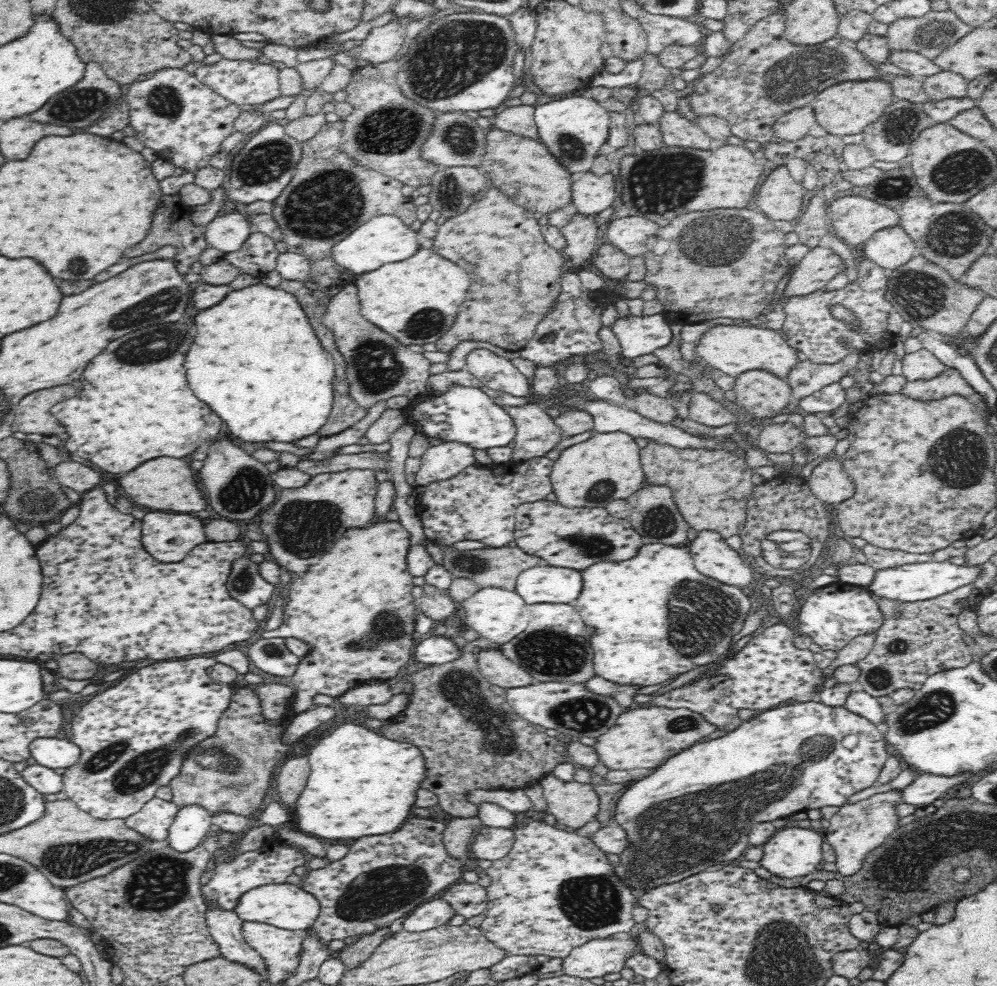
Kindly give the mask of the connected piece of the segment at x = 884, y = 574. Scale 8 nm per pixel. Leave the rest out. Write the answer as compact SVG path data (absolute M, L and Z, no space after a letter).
M948 560L944 562L919 562L916 564L905 564L896 568L885 568L877 570L869 590L876 598L889 598L901 602L914 603L921 600L936 598L937 596L952 592L964 585L973 586L974 581L981 572L981 565L968 566L967 564L956 565Z

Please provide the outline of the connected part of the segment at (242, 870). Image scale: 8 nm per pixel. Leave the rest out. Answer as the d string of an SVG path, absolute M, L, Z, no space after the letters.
M220 830L216 833L218 836L219 848L225 850L222 856L215 860L215 877L213 877L208 884L201 886L203 897L206 904L217 904L223 910L229 912L236 910L242 894L246 894L248 890L252 888L258 888L258 886L266 886L266 884L283 884L286 883L288 877L294 873L294 869L299 866L304 867L304 854L294 848L294 846L286 844L276 838L270 838L267 845L258 848L257 850L250 850L242 854L234 856L230 859L230 854L239 847L239 845L232 845L232 840L240 842L242 840L242 833L233 833Z

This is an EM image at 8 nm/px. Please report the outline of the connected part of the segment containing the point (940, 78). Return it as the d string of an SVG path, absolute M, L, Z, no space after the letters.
M942 71L921 79L924 90L928 93L932 101L968 97L967 86L969 81L958 73Z

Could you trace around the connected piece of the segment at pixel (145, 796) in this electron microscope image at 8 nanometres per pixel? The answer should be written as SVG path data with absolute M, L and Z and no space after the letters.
M190 657L184 659L170 659L169 661L156 661L155 664L150 666L144 666L140 668L134 674L126 676L124 680L121 680L118 684L108 687L103 692L96 693L92 699L88 702L82 703L79 707L79 711L72 720L72 739L71 741L80 747L81 755L76 764L67 768L62 774L63 790L68 795L68 798L78 805L78 808L85 810L88 814L94 818L102 820L110 819L125 819L132 814L136 814L148 800L155 797L156 790L160 786L166 786L170 784L172 778L176 778L180 774L180 768L182 768L182 762L184 758L188 757L190 752L196 750L197 745L214 736L216 734L216 728L218 728L218 720L222 716L222 712L228 708L230 700L232 698L232 686L226 683L220 683L214 680L206 669L212 667L216 663L214 657Z

